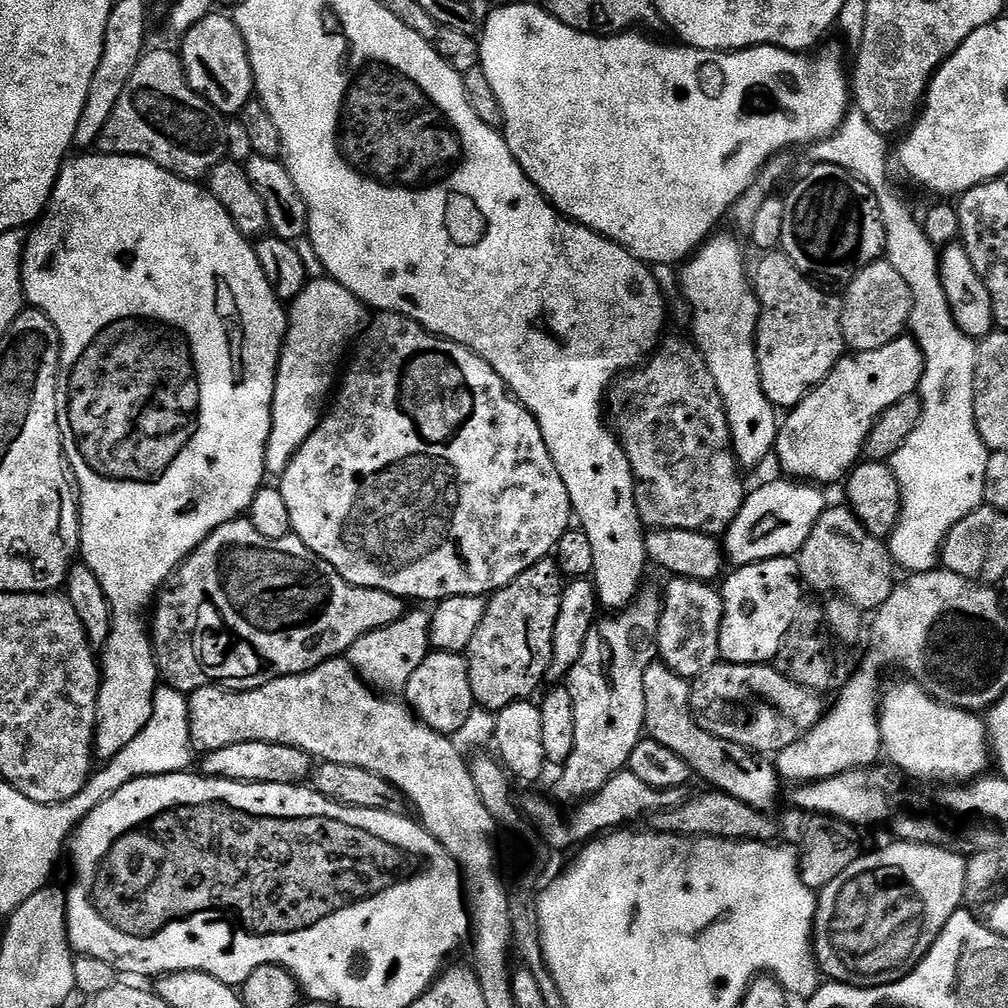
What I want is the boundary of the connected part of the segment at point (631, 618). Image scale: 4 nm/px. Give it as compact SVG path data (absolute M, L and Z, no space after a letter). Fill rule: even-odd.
M641 587L636 593L636 599L628 607L619 609L615 614L605 615L608 616L605 620L600 618L595 621L578 662L574 662L568 671L566 687L570 690L570 698L574 698L574 754L570 754L570 758L559 769L560 777L556 780L557 801L576 802L593 796L614 774L628 768L628 759L630 754L634 754L634 746L638 746L645 735L644 675L658 656L656 635L662 607L661 589L648 587Z

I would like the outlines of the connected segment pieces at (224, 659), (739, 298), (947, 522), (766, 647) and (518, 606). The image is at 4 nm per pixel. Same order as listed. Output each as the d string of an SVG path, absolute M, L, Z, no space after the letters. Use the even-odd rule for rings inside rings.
M237 518L218 526L218 530L211 532L188 555L188 559L182 561L179 568L172 573L167 584L160 589L154 601L154 611L150 616L150 635L152 649L156 652L156 666L167 687L175 688L177 692L190 694L202 686L215 684L237 692L245 692L251 688L260 688L263 684L269 684L270 681L283 676L297 676L303 672L309 672L322 666L322 662L343 657L348 649L354 646L354 642L358 642L358 638L382 626L390 626L398 622L404 617L405 611L406 600L403 596L395 596L386 590L353 586L350 582L346 582L346 578L342 578L342 574L338 574L338 570L334 570L334 566L330 566L330 562L326 562L326 558L314 554L314 550L310 550L310 546L302 543L296 535L293 534L286 538L262 538L262 534L254 530L251 520Z
M721 234L713 235L711 238L704 241L700 245L698 251L683 265L684 273L680 276L680 284L684 287L684 296L692 303L692 332L694 343L700 349L700 353L704 356L706 366L710 370L710 374L714 374L714 382L720 391L720 397L724 403L724 409L728 415L728 425L730 426L730 434L732 435L732 448L736 451L736 461L740 463L741 469L756 468L763 462L767 456L773 455L776 446L776 435L780 432L780 424L778 423L778 409L773 406L766 394L762 390L762 382L758 374L758 358L756 357L756 324L760 320L760 302L756 298L753 281L750 279L750 268L744 265L744 248L735 240L737 237L720 236Z
M858 110L849 111L843 122L840 123L840 129L832 136L827 136L825 140L817 140L815 144L807 149L809 161L812 164L833 164L839 168L844 168L853 176L857 176L862 182L866 182L866 186L870 186L870 190L878 198L878 206L882 210L882 218L884 219L884 229L886 230L886 242L884 243L884 251L889 264L894 266L894 270L898 270L898 274L902 274L902 278L910 286L910 294L912 295L912 312L908 315L908 328L911 335L921 350L924 352L924 373L920 379L920 387L918 395L924 401L924 409L922 410L922 418L918 422L918 426L914 430L914 434L910 434L910 438L906 438L906 442L902 442L900 449L895 452L891 458L891 466L894 470L894 478L898 478L898 486L902 494L902 506L900 507L900 517L896 523L896 529L892 531L890 539L887 541L888 551L892 553L893 561L897 565L900 564L905 568L905 573L915 574L918 572L930 572L937 567L938 557L941 555L944 540L950 534L950 530L958 523L962 522L962 518L966 518L971 512L984 504L984 491L986 490L986 462L990 455L990 449L984 445L984 440L980 436L980 431L976 425L976 415L974 414L974 374L976 373L976 358L978 355L978 344L973 337L968 336L954 322L952 311L948 306L946 292L940 281L940 257L938 255L937 245L930 242L930 238L926 238L923 223L919 219L912 217L912 212L908 209L906 201L900 197L898 189L892 185L892 176L888 173L888 160L890 164L890 148L888 152L889 141L878 130L874 130L874 126L870 126L870 122Z
M779 556L778 558L770 558L769 560L759 560L753 564L741 564L735 570L736 572L729 571L726 579L723 581L724 588L722 587L722 595L724 598L724 613L722 614L722 630L718 634L718 650L720 651L720 660L726 664L767 664L771 665L773 661L780 655L780 647L782 642L786 638L786 634L791 632L792 623L794 618L800 613L802 607L802 601L804 592L806 593L805 585L802 583L802 577L800 574L799 563L793 557L790 556Z
M545 558L539 560L534 566L530 566L527 570L522 573L520 577L514 582L510 582L505 588L499 588L498 591L491 593L490 599L486 603L486 614L482 614L482 622L478 625L478 631L474 633L474 638L470 638L470 646L468 647L468 651L466 653L466 659L468 662L468 673L470 674L470 690L474 694L474 698L476 699L476 704L479 707L484 708L488 704L501 704L502 707L510 706L514 703L515 700L526 700L529 699L533 694L532 691L535 690L536 687L539 686L540 683L545 683L548 668L552 664L552 647L554 646L554 622L558 622L558 610L562 610L562 594L564 593L564 585L566 583L566 577L563 572L560 571L559 566L557 566L555 559Z

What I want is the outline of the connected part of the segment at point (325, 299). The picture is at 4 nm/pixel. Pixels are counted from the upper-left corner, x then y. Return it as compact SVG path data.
M309 279L298 298L290 301L287 309L288 333L284 336L280 351L272 403L272 425L270 438L266 442L266 472L272 478L279 478L284 473L302 442L306 442L306 438L310 438L310 434L314 434L319 426L320 417L326 411L326 401L334 388L332 375L336 367L337 372L341 367L340 355L348 343L349 347L357 339L365 323L365 304L338 281L323 279Z

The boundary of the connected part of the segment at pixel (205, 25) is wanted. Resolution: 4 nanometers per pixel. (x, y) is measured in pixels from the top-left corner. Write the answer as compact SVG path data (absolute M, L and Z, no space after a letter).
M214 10L198 26L183 33L184 45L178 55L184 61L184 76L189 86L199 96L204 96L225 117L232 118L243 113L244 107L254 98L256 79L252 73L250 54L246 42L231 15L223 16Z

